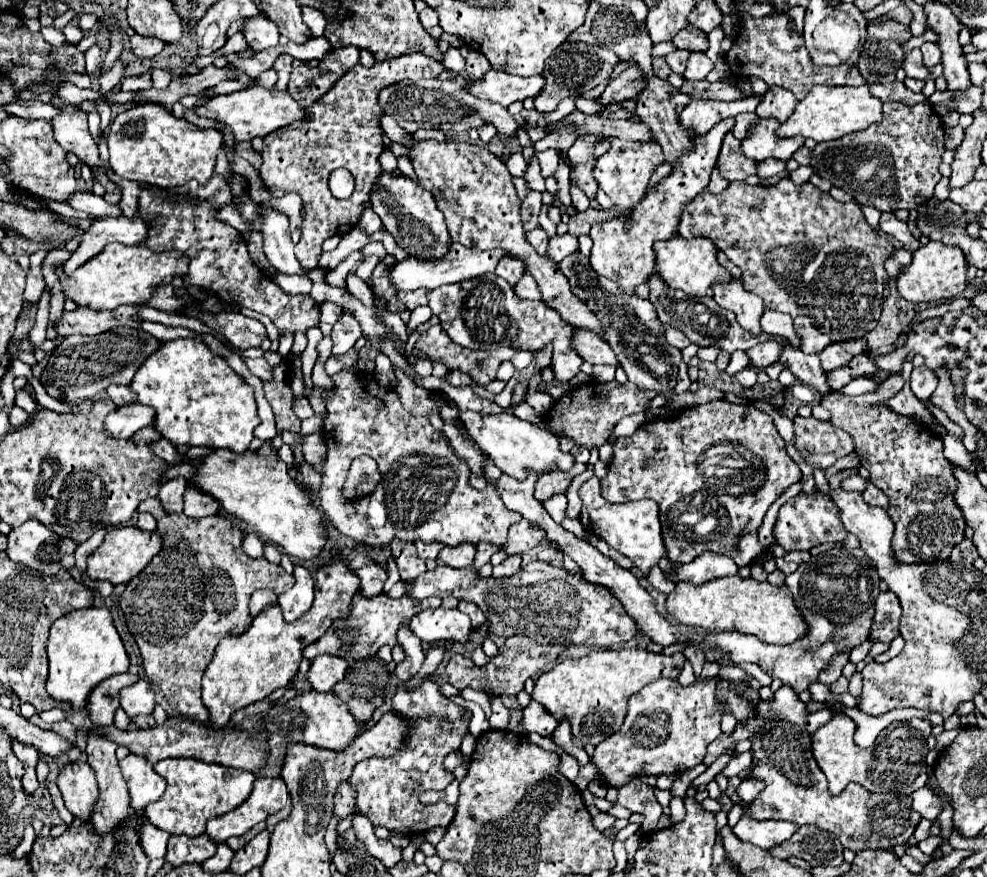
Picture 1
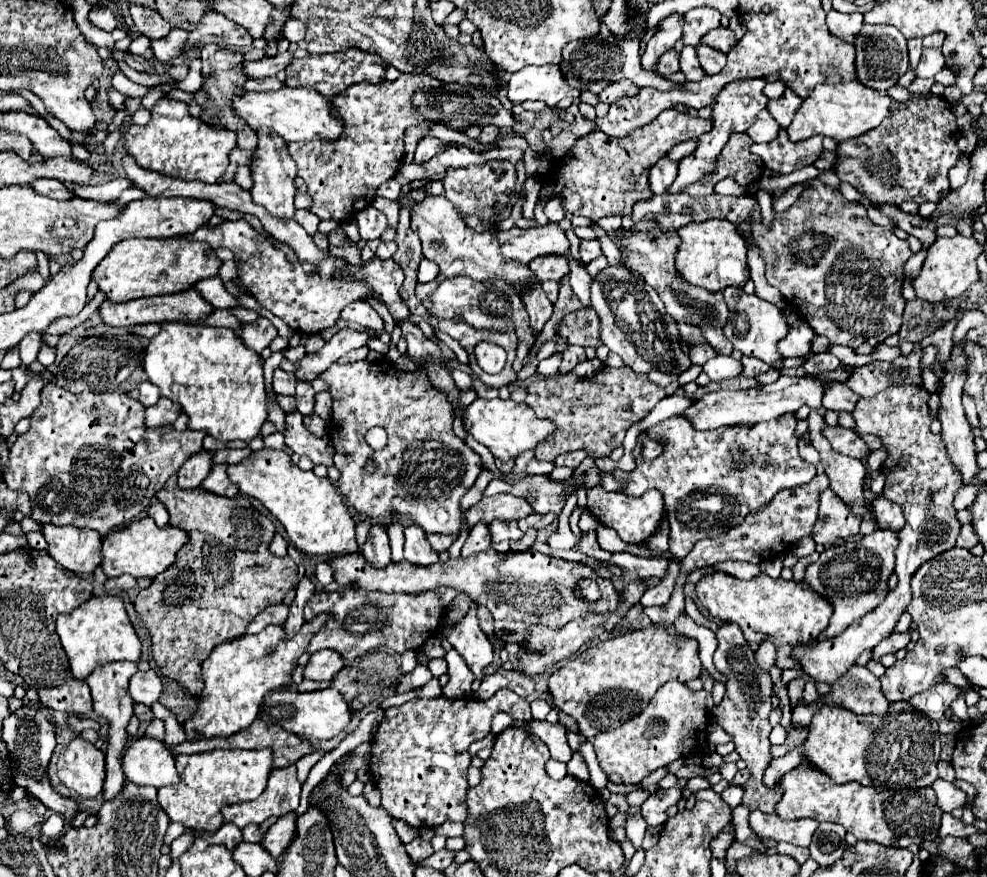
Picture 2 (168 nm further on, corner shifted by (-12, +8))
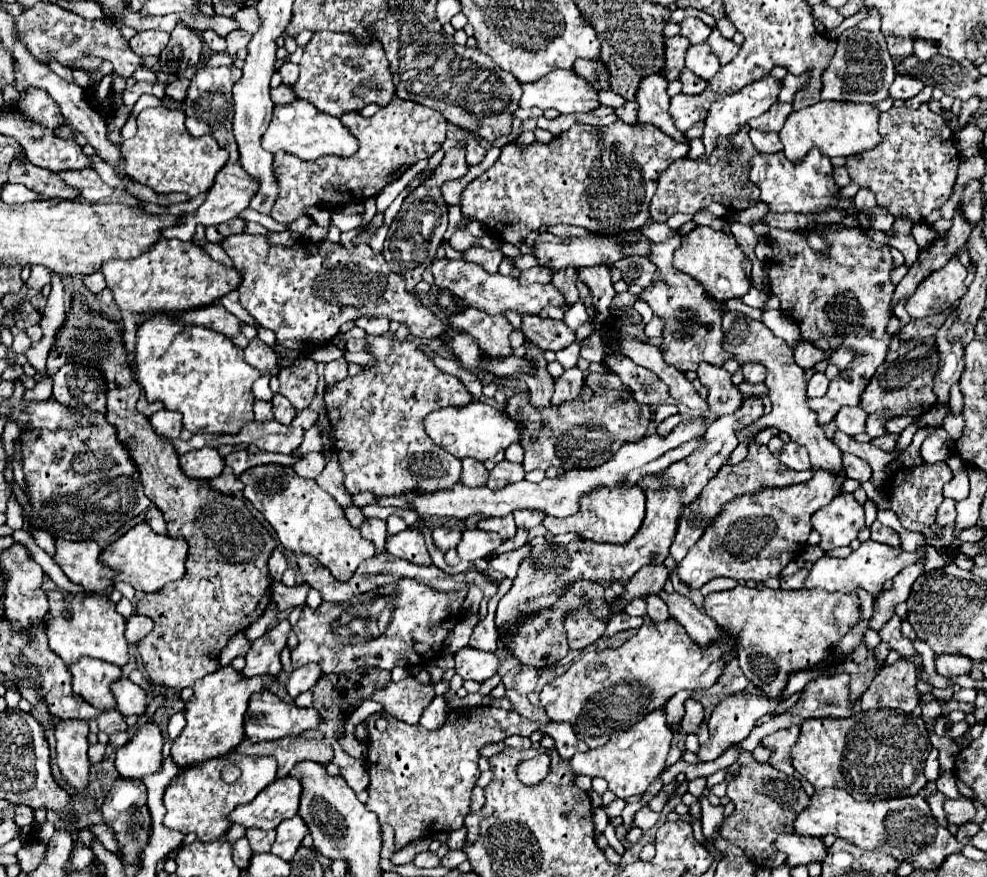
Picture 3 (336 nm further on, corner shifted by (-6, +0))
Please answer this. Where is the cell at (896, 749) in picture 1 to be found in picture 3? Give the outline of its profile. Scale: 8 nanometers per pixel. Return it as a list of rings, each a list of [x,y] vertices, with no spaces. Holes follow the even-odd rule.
[[[871,709],[857,711],[849,719],[809,719],[801,725],[799,741],[791,749],[793,767],[815,787],[841,787],[857,801],[877,801],[917,795],[925,779],[925,759],[933,749],[925,723],[915,713],[905,713],[899,709]]]

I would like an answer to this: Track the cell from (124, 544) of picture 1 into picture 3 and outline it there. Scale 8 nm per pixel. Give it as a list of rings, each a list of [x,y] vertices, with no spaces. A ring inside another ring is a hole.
[[[139,523],[129,529],[123,537],[101,551],[101,565],[115,571],[115,581],[125,581],[137,591],[151,593],[161,589],[165,583],[179,579],[185,573],[187,543],[183,539],[173,539],[169,535],[157,535],[149,529],[147,523]]]

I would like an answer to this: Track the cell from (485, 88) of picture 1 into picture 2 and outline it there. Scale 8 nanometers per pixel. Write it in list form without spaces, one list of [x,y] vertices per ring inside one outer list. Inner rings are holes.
[[[559,65],[523,67],[521,71],[511,75],[507,89],[511,103],[543,101],[549,107],[553,107],[567,97],[571,99],[579,97],[579,91],[565,81]]]

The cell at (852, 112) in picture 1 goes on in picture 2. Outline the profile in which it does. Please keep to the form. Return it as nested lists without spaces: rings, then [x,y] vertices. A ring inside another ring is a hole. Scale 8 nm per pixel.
[[[849,81],[839,85],[817,85],[813,93],[803,101],[799,111],[795,113],[795,119],[787,127],[787,133],[793,143],[805,141],[813,135],[831,137],[841,143],[879,127],[881,121],[889,117],[889,105],[891,105],[891,99],[883,91],[869,89],[859,81]]]

